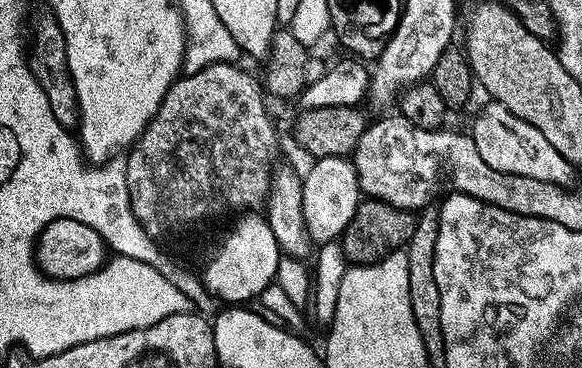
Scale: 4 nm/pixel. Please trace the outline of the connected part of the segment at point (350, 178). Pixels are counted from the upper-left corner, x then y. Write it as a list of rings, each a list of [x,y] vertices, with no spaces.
[[[321,157],[310,164],[312,167],[303,175],[303,196],[301,205],[305,213],[305,229],[309,233],[312,244],[320,245],[338,240],[343,231],[353,221],[353,213],[359,208],[361,192],[354,162],[347,157]]]

